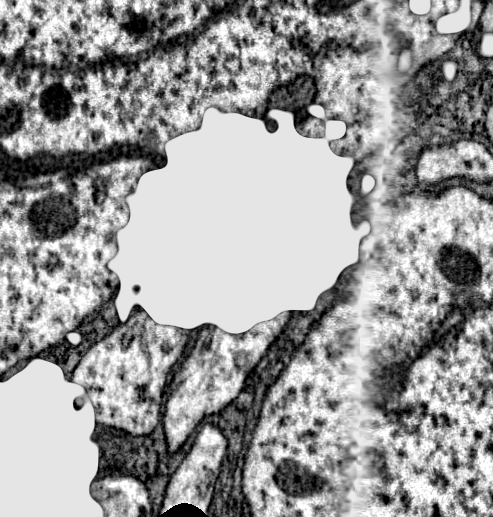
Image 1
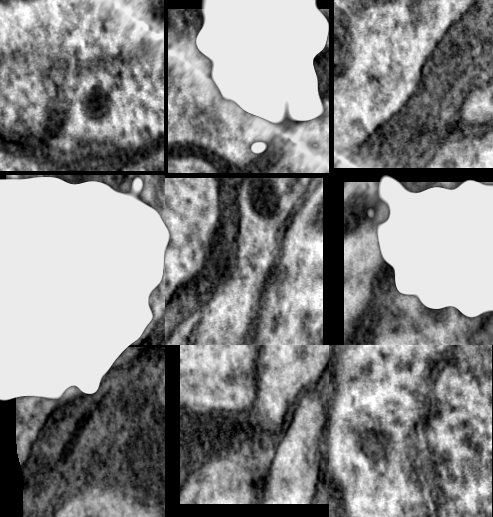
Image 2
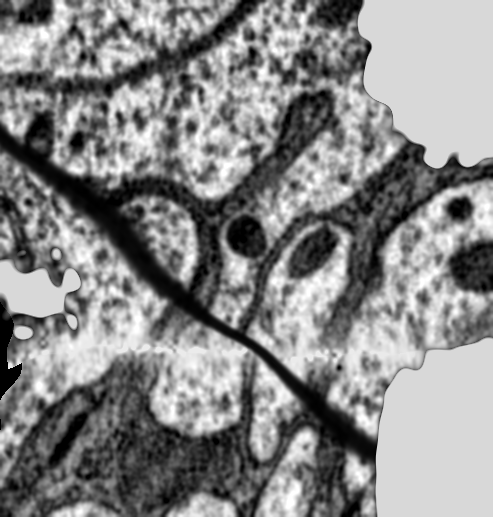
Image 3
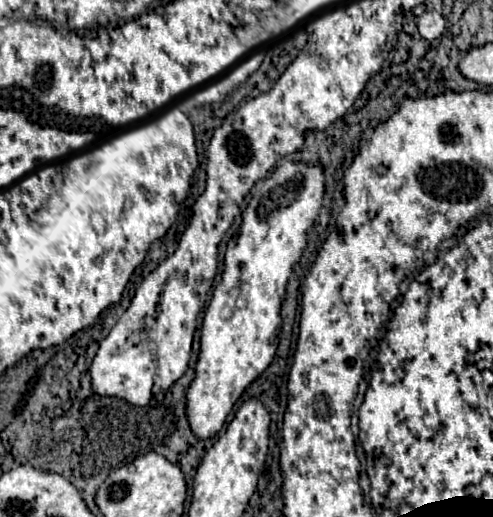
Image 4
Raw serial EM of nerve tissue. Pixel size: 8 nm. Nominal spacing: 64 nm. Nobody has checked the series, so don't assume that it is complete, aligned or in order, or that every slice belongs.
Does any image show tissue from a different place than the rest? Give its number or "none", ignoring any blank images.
none

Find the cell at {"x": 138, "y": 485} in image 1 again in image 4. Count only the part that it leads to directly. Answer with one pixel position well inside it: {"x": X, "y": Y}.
{"x": 143, "y": 502}

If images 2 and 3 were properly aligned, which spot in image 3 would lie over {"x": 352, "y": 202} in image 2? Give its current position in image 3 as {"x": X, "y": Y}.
{"x": 316, "y": 237}

